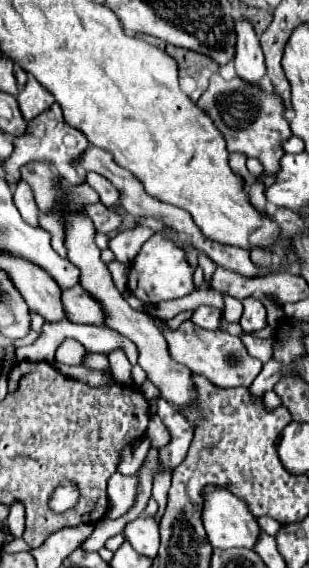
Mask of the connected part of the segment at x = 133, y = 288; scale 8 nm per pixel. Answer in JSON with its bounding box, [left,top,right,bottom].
[128,233,194,305]

